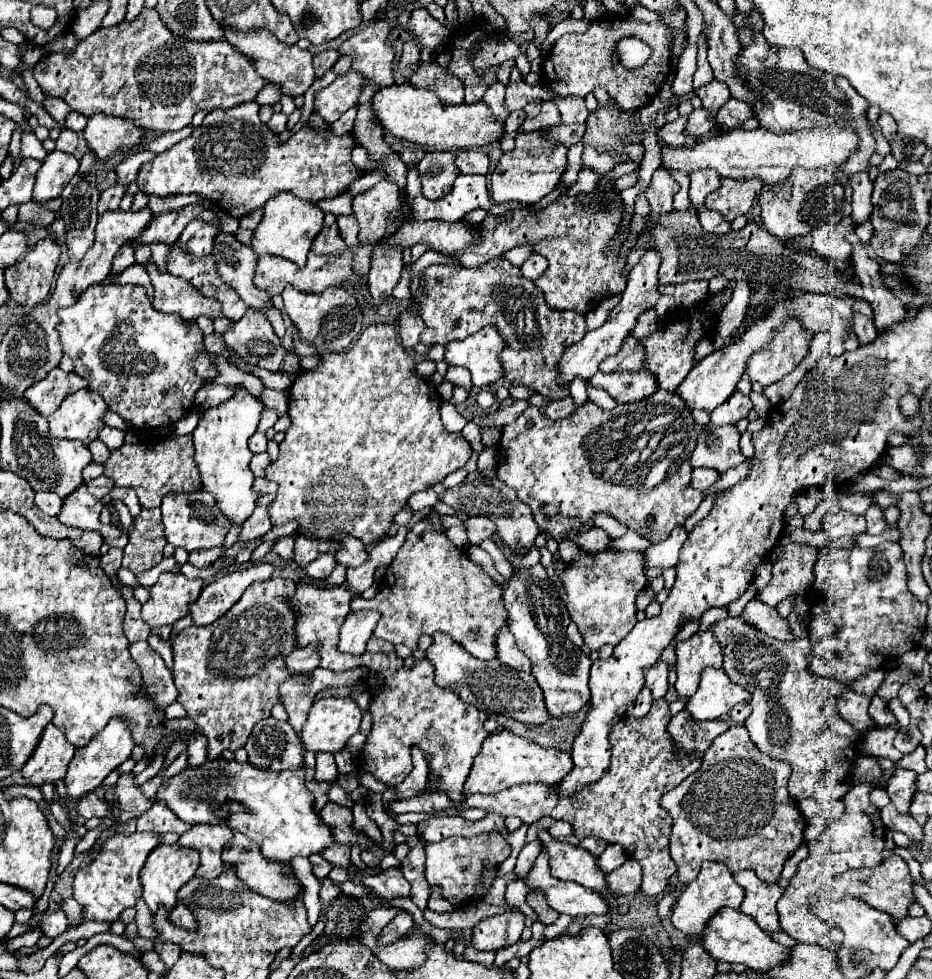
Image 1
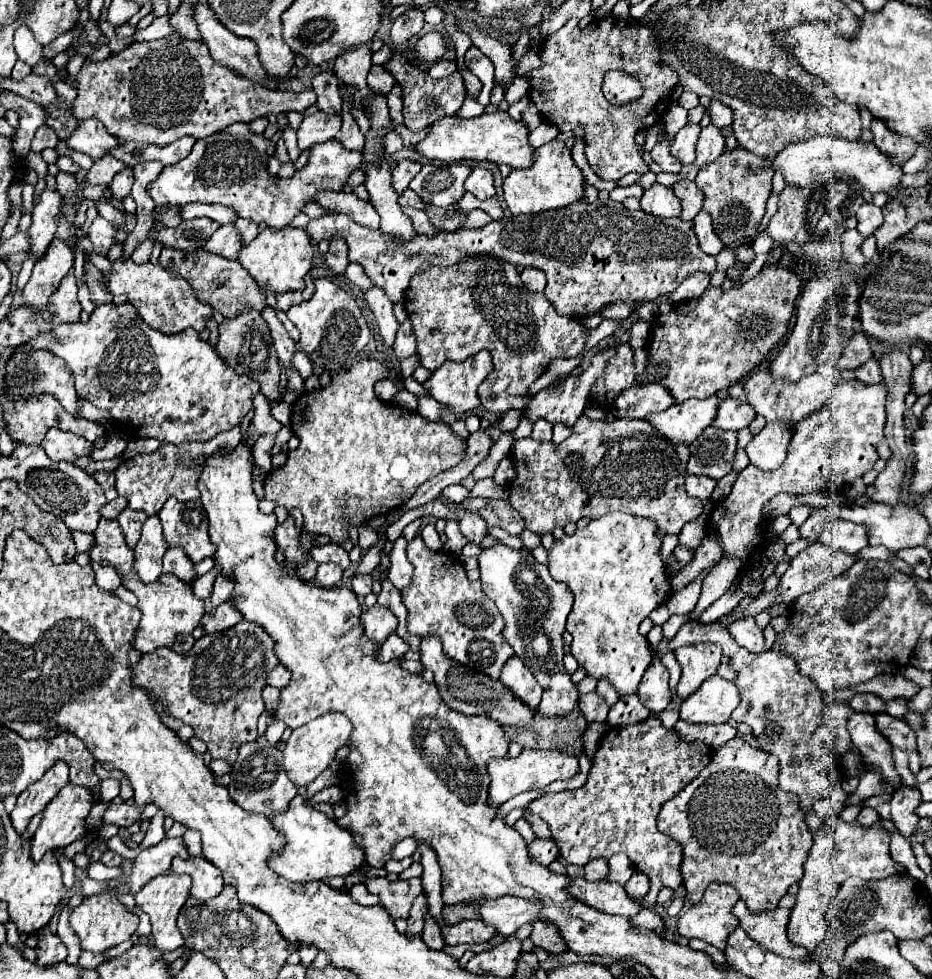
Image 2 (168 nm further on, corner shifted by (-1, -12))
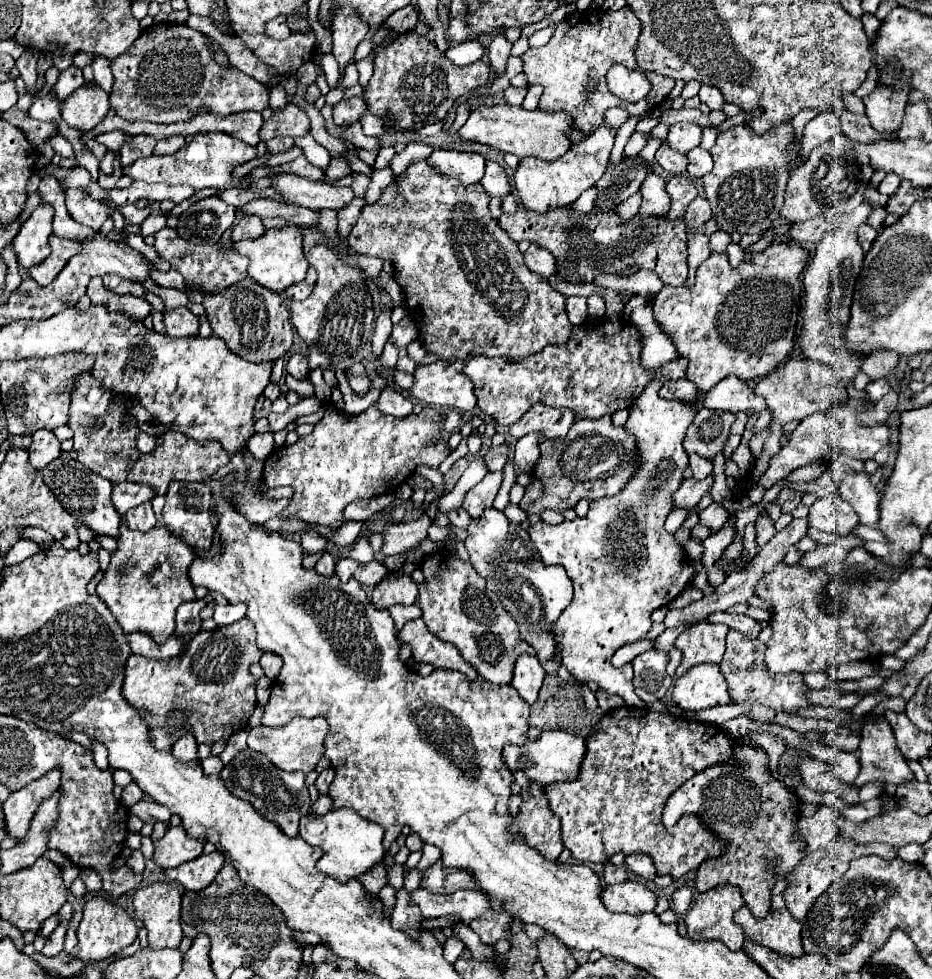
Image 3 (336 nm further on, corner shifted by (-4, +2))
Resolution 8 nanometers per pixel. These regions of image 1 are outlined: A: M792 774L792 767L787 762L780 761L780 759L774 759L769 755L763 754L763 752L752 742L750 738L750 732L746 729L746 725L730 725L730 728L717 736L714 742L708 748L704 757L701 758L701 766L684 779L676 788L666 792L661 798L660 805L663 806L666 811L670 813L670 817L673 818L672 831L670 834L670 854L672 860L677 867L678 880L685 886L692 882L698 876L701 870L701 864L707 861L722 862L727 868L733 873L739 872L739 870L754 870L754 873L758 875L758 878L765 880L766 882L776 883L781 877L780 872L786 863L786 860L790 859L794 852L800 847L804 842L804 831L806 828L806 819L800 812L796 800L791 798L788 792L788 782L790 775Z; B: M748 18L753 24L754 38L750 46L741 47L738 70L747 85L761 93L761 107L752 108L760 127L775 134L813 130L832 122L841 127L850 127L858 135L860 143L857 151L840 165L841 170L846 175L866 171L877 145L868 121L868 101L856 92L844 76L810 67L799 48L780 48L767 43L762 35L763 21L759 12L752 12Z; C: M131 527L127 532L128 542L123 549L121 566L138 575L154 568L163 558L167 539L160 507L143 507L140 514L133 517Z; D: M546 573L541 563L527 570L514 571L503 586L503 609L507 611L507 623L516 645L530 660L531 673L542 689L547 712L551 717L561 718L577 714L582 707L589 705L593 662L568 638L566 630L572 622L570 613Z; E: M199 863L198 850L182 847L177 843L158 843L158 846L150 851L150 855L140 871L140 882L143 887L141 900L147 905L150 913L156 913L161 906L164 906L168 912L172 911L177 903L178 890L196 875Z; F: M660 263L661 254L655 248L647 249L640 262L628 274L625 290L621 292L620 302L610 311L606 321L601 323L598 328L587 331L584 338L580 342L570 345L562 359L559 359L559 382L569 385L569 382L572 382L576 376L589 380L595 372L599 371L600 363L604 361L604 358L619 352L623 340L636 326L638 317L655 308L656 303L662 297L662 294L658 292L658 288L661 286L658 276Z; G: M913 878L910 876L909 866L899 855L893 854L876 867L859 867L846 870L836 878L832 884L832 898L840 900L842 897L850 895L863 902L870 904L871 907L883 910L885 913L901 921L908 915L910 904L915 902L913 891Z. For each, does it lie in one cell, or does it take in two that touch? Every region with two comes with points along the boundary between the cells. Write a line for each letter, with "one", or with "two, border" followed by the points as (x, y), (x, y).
A: one
B: one
C: one
D: one
E: one
F: one
G: one

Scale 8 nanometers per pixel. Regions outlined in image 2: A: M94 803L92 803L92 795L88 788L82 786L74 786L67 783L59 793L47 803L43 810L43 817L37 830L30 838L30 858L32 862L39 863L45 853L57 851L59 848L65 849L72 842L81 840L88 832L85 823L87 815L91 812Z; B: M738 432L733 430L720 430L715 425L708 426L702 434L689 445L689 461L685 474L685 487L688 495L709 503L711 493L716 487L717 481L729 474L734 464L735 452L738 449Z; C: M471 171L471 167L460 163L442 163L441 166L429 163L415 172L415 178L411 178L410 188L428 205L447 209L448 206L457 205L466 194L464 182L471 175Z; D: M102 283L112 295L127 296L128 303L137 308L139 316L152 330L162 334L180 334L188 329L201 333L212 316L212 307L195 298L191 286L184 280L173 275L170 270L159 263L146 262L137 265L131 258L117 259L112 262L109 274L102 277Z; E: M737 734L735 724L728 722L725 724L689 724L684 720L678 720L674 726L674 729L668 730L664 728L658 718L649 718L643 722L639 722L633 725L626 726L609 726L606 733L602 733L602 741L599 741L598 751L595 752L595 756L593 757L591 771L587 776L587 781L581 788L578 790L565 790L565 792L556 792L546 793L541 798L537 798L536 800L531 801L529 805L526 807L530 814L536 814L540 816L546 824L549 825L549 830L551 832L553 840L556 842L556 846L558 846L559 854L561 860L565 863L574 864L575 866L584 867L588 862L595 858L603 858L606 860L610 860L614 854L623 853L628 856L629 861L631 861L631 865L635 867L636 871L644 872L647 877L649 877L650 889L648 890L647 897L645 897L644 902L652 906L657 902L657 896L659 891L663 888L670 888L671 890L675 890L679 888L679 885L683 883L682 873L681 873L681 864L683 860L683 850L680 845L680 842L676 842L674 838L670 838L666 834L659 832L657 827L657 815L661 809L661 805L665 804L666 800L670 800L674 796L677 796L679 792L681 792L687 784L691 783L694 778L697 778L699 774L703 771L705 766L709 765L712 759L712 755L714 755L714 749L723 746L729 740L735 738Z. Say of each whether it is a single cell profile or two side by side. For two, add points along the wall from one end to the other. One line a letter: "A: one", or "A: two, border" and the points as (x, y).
A: one
B: two, border (686, 474), (704, 474), (716, 481)
C: one
D: one
E: two, border (674, 729), (681, 738), (687, 741), (703, 741), (713, 749)

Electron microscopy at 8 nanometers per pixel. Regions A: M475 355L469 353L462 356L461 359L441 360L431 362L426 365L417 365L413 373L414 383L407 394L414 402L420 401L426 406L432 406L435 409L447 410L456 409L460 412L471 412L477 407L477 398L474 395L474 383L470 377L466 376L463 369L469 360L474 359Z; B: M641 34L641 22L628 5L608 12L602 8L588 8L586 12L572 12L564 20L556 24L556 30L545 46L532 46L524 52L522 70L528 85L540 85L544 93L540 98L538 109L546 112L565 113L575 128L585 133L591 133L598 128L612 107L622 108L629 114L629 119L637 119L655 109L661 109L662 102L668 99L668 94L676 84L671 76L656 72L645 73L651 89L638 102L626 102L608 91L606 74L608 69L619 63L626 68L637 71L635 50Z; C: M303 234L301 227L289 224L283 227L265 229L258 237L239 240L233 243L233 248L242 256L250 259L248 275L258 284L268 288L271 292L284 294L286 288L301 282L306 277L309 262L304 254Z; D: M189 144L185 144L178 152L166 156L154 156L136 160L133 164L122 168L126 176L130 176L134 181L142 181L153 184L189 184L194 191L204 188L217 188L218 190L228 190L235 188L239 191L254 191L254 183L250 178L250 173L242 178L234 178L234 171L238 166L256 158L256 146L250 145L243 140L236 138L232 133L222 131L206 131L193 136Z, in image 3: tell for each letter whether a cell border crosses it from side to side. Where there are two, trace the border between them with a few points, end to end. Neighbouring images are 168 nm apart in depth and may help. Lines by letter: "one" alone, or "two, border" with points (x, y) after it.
A: one
B: one
C: one
D: one

